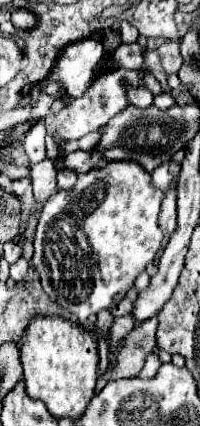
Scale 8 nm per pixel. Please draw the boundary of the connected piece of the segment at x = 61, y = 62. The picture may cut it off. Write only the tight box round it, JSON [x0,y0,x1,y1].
[49,38,105,98]

